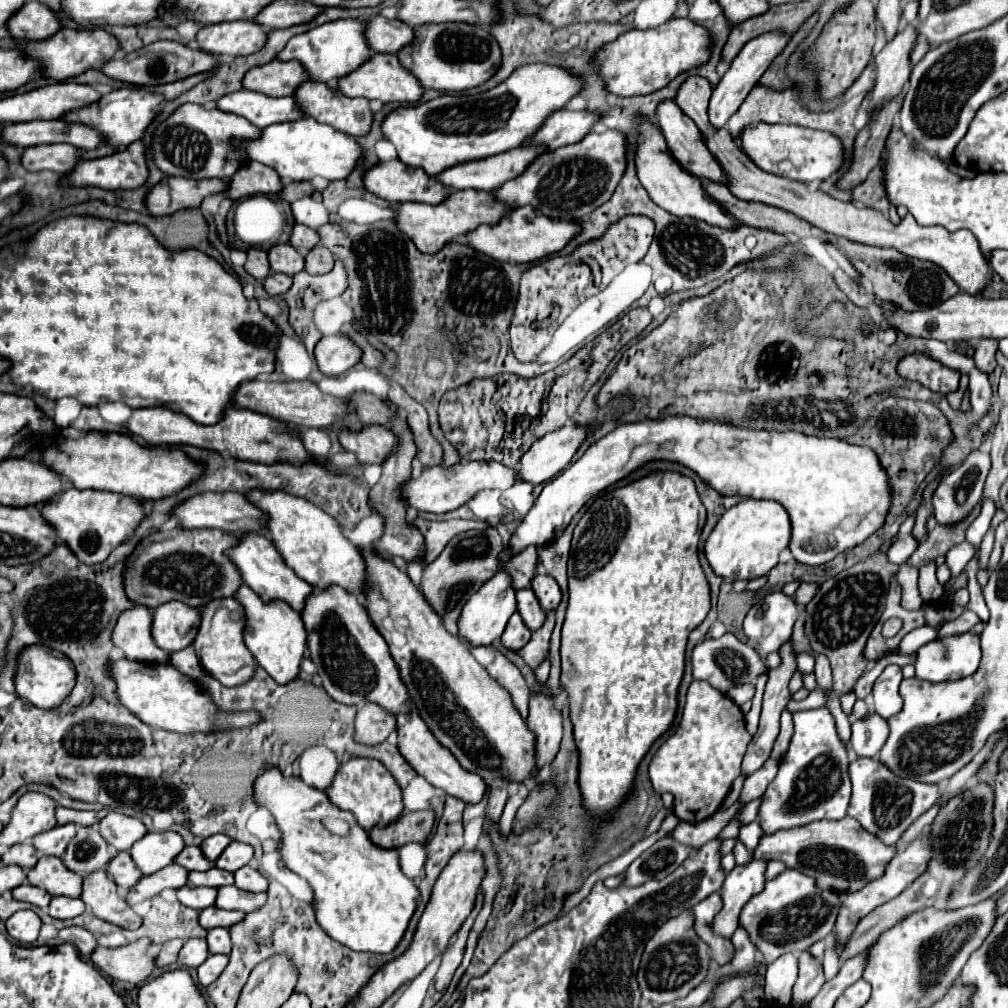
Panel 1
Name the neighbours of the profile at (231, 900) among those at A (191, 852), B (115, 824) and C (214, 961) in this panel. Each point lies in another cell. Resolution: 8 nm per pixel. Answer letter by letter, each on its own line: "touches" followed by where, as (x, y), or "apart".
A: apart
B: apart
C: apart

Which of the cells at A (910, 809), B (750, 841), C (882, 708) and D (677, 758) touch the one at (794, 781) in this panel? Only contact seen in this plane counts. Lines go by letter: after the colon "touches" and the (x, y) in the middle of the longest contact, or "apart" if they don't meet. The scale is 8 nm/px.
A: touches (850, 789)
B: touches (760, 825)
C: apart
D: apart

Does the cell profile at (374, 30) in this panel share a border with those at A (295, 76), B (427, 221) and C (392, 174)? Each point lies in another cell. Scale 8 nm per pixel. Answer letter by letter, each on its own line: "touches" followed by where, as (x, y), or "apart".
A: apart
B: apart
C: apart

